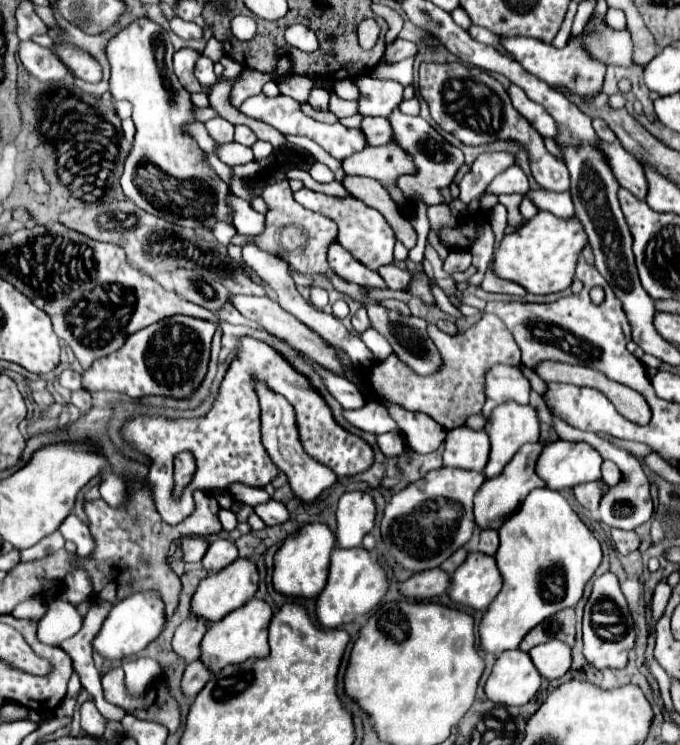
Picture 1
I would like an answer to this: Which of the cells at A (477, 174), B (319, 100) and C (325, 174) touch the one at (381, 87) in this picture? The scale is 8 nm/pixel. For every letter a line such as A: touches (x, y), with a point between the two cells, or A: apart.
A: apart
B: apart
C: apart

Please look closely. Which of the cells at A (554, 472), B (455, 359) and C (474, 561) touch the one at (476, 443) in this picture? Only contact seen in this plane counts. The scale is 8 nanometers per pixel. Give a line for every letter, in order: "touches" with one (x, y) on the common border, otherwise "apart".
A: apart
B: touches (456, 427)
C: apart

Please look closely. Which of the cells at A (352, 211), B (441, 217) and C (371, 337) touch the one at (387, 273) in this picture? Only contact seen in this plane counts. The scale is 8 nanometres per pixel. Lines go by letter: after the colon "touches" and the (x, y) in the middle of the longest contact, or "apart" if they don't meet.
A: touches (385, 265)
B: apart
C: apart

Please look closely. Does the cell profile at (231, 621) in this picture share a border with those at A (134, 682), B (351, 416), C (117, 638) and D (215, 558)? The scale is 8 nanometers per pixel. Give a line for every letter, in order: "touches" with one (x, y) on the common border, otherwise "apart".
A: apart
B: apart
C: apart
D: apart

